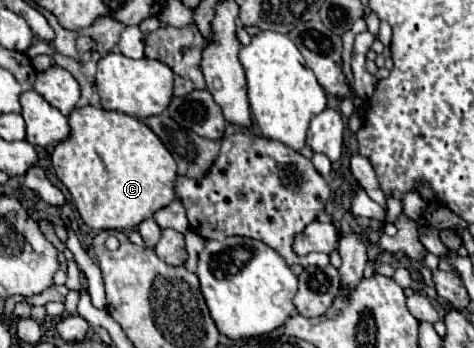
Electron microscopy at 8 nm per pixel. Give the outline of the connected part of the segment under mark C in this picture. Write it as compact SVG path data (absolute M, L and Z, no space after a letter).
M83 106L69 114L69 136L59 142L51 154L57 178L67 186L71 198L83 218L93 230L131 230L145 218L151 218L159 208L167 206L173 198L173 180L177 164L163 142L135 116L123 112L109 112L103 108Z

